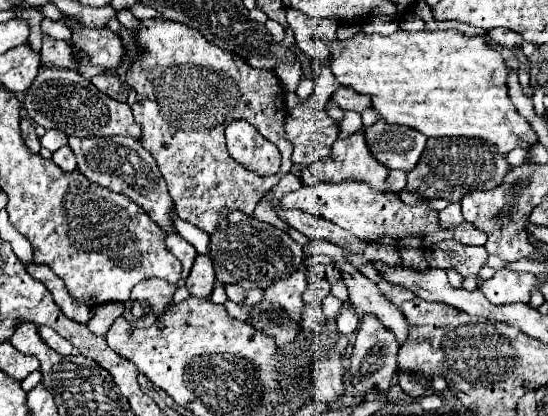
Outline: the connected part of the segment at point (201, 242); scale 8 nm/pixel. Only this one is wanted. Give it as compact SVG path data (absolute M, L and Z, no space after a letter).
M173 210L174 224L177 228L178 233L187 242L189 242L198 254L208 255L210 237L206 232L203 232L196 226L181 220L177 213Z

